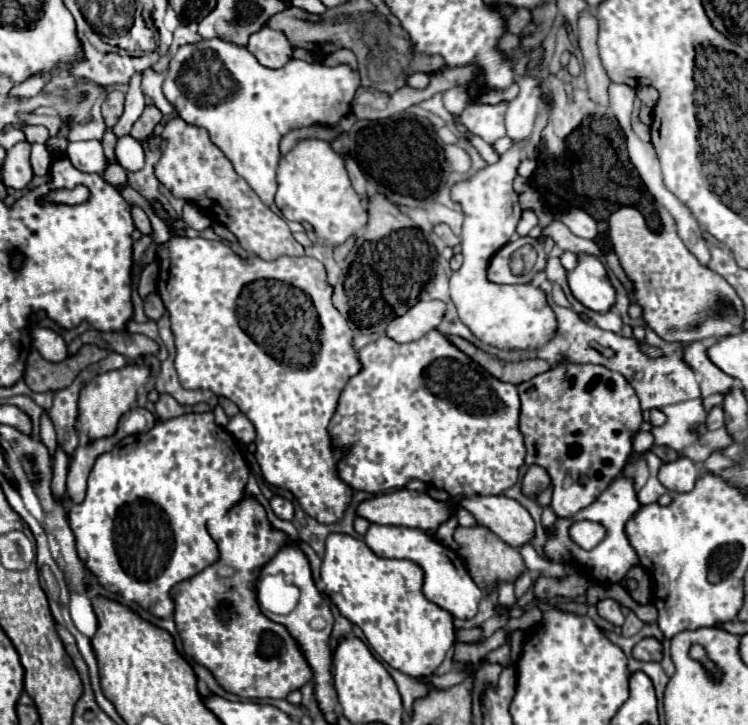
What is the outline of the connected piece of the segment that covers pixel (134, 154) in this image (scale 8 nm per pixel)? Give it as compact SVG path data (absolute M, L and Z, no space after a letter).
M120 137L116 145L116 159L126 171L140 171L144 167L144 149L134 137Z

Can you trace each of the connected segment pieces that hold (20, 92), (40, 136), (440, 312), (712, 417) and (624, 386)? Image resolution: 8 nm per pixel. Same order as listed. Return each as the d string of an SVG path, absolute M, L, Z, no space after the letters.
M36 73L36 77L28 77L28 81L22 81L20 85L14 85L14 89L10 91L10 95L18 95L18 97L34 97L40 93L40 89L44 87L46 77L42 73Z
M22 125L20 127L26 135L28 143L46 143L48 141L48 131L46 127L36 127L36 125Z
M420 301L406 315L396 317L388 323L386 337L396 343L410 343L424 337L428 331L436 329L446 313L446 305L442 301Z
M718 405L718 407L712 407L712 409L708 411L706 427L708 427L710 431L712 431L712 429L720 429L720 427L724 427L724 411L722 411L720 405Z
M562 359L552 369L532 377L530 381L520 383L518 385L518 395L520 395L520 403L522 403L522 409L520 409L520 433L524 435L524 445L526 445L526 465L540 465L540 467L544 467L548 471L548 475L552 479L552 503L550 503L552 511L558 517L562 517L562 519L564 517L574 517L580 509L588 507L616 479L616 475L620 475L620 469L628 461L628 457L632 453L632 437L640 429L640 423L642 423L640 401L638 401L636 393L632 393L632 385L628 385L628 381L624 381L624 377L620 377L620 373L604 369L602 365L576 365L576 363L568 361L568 359Z

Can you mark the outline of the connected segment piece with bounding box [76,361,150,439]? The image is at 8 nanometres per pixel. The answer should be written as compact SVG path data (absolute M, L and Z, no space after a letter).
M128 363L124 369L116 369L116 371L108 371L102 375L96 375L80 393L80 415L78 415L78 431L88 431L90 439L100 439L106 435L112 435L118 427L120 417L132 407L132 403L136 401L138 389L142 389L142 385L146 383L146 379L150 377L150 367L142 363Z

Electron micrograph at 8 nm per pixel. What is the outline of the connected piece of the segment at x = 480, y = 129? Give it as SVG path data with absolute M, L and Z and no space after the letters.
M472 101L464 109L460 119L468 127L468 131L482 137L486 143L494 143L496 139L506 135L506 127L504 127L506 107L508 107L508 101L500 101L496 105Z

